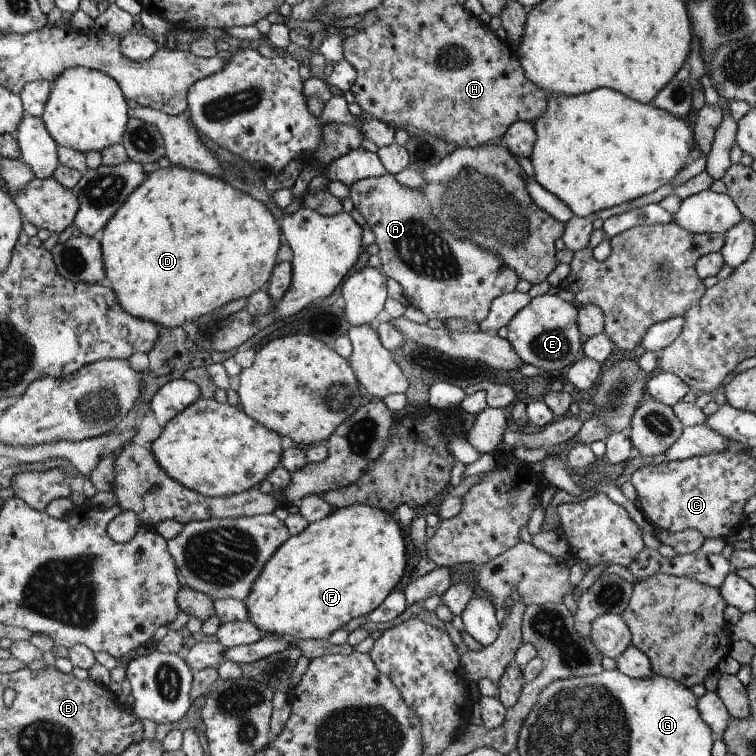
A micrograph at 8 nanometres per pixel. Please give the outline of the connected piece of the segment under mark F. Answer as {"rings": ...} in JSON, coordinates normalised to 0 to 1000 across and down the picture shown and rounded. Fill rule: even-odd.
{"rings":[[[470,667],[440,676],[426,688],[385,709],[378,722],[362,731],[362,743],[352,749],[352,759],[341,766],[336,786],[324,791],[329,821],[348,841],[377,841],[386,847],[427,845],[443,833],[463,828],[471,816],[484,816],[497,807],[524,778],[537,754],[537,717],[525,683],[487,668]]]}

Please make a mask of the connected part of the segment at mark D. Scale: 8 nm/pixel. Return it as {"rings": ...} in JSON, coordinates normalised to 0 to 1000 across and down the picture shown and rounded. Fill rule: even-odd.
{"rings":[[[233,218],[212,224],[198,229],[193,241],[188,241],[175,259],[156,275],[152,286],[132,307],[131,316],[138,332],[139,345],[139,374],[152,386],[155,398],[161,407],[179,419],[201,425],[206,431],[254,431],[258,430],[269,418],[278,418],[299,405],[306,397],[329,393],[357,370],[361,357],[365,354],[365,339],[373,325],[370,316],[372,299],[365,287],[357,280],[357,276],[343,265],[333,262],[328,255],[316,253],[299,239],[263,229],[262,226],[249,225]]]}

